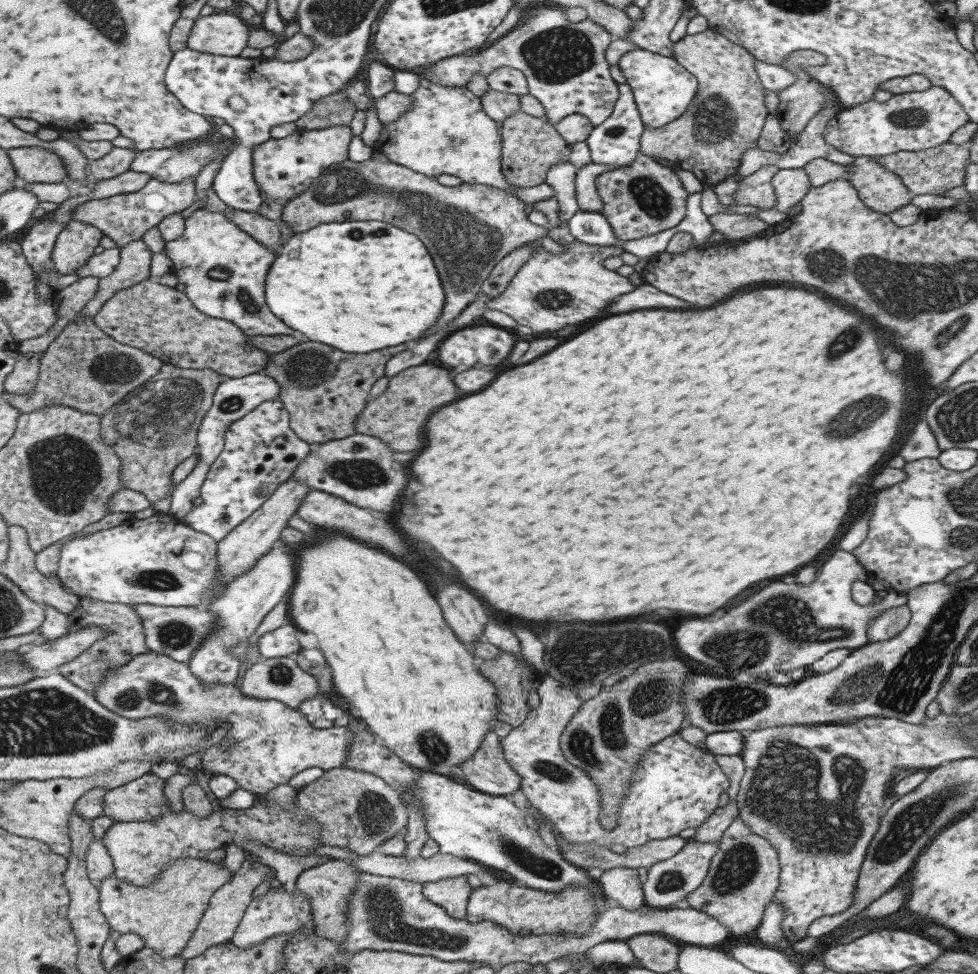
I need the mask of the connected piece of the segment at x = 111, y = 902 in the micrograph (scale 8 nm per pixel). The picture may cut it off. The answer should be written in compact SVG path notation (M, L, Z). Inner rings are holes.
M184 858L169 861L157 873L157 877L145 886L131 885L113 876L105 877L97 885L99 910L111 931L117 931L119 934L135 933L141 937L143 946L155 951L157 955L165 958L177 956L187 945L189 937L193 935L201 915L207 909L209 897L217 888L227 883L231 876L233 876L231 872L221 868L218 864L207 861L205 858Z

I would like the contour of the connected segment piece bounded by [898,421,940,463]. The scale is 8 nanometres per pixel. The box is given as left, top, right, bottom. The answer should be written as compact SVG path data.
M922 421L915 424L898 455L906 463L919 459L936 459L939 453L935 437L929 432L927 424Z

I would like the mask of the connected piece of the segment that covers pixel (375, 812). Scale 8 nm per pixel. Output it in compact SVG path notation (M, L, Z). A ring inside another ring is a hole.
M341 766L323 771L319 778L297 790L295 797L297 798L295 818L303 822L311 815L318 820L321 826L321 837L319 837L321 846L337 846L358 855L368 856L389 838L397 834L402 836L403 828L407 824L408 809L401 802L400 793L383 782L379 776L373 776L369 772L357 772Z

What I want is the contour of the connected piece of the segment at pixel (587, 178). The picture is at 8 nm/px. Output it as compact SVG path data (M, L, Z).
M589 161L589 163L576 170L574 192L579 210L597 213L603 212L603 204L597 194L597 189L595 189L595 178L599 174L603 174L603 172L617 169L617 165L602 165Z

